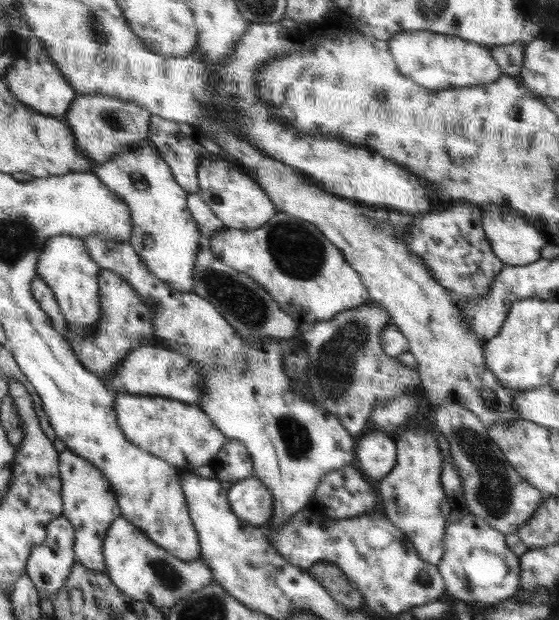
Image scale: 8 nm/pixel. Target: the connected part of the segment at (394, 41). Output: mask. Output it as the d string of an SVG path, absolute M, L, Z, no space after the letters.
M408 31L393 36L389 41L389 54L397 64L397 69L409 75L413 81L430 89L454 89L491 84L503 76L501 67L491 57L490 47L449 35L439 35L428 31Z

